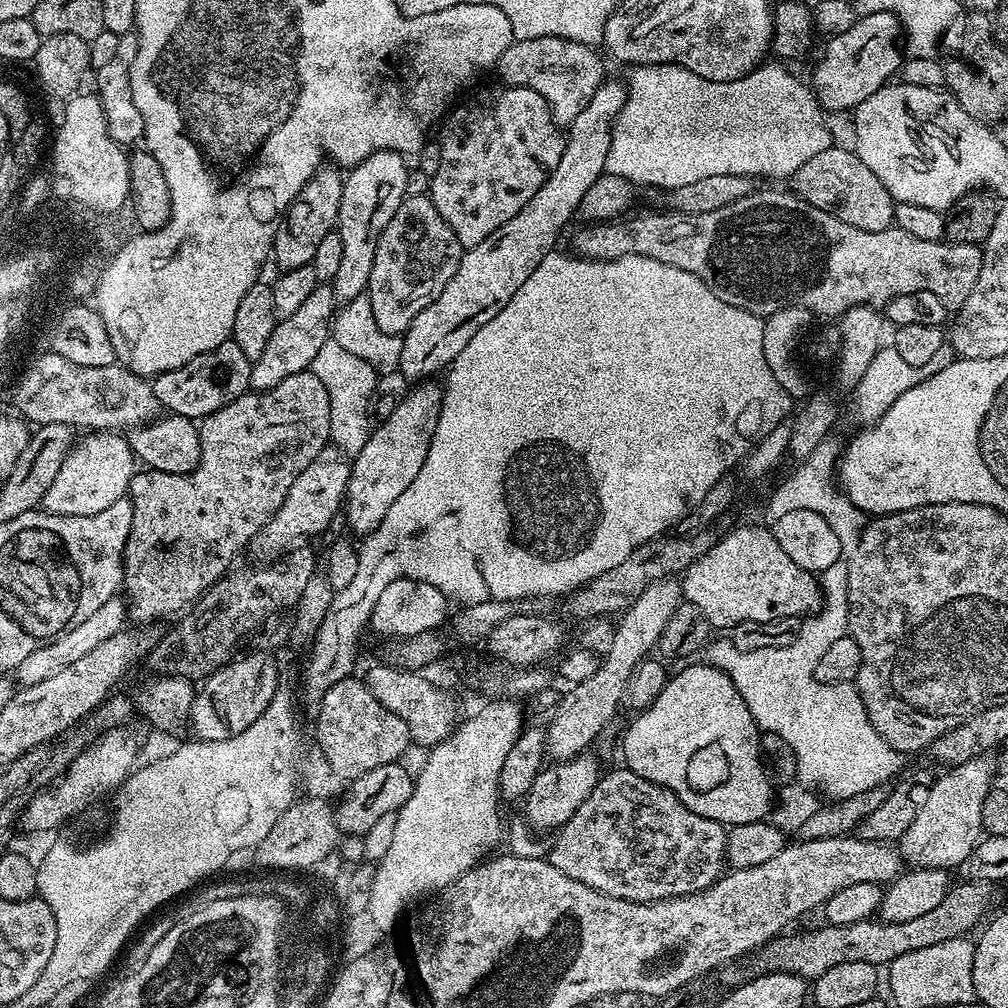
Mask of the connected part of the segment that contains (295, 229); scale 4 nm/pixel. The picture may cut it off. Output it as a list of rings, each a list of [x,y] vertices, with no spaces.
[[[321,166],[316,169],[310,182],[306,182],[306,186],[300,191],[296,203],[284,213],[276,231],[270,256],[273,261],[276,259],[277,269],[289,272],[298,266],[311,264],[322,238],[326,238],[326,234],[337,227],[336,219],[343,189],[344,176],[335,167]]]

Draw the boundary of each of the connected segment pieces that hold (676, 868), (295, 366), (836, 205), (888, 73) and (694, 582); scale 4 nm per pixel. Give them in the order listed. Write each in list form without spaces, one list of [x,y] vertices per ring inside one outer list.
[[[626,766],[617,772],[605,771],[594,786],[590,798],[555,833],[552,849],[547,849],[548,863],[570,878],[606,894],[610,898],[635,904],[652,904],[675,896],[692,896],[706,890],[720,879],[726,868],[724,851],[728,841],[725,825],[694,814],[673,792],[634,774]]]
[[[317,283],[316,289],[307,296],[306,302],[290,314],[285,320],[277,319],[274,334],[270,334],[270,342],[266,342],[266,350],[262,350],[262,358],[252,361],[250,370],[250,388],[253,392],[269,392],[278,382],[286,382],[299,372],[309,371],[318,358],[318,350],[330,339],[330,325],[334,319],[332,311],[338,308],[338,301],[331,283]]]
[[[831,146],[804,162],[790,177],[791,191],[810,206],[818,206],[818,210],[826,210],[834,218],[846,222],[846,226],[858,226],[858,230],[881,232],[893,227],[896,218],[897,201],[878,182],[878,174],[862,162],[855,151],[838,146]]]
[[[872,13],[869,16],[860,16],[846,30],[846,34],[838,34],[827,41],[824,53],[820,56],[820,61],[816,64],[816,69],[812,72],[811,87],[814,89],[820,107],[832,112],[844,112],[855,110],[870,94],[874,94],[878,89],[884,87],[893,79],[892,76],[901,71],[902,68],[902,27],[899,17],[894,13]]]
[[[752,524],[749,528],[736,528],[733,532],[724,532],[720,541],[706,554],[702,554],[694,564],[688,567],[682,576],[682,596],[687,603],[693,604],[708,619],[713,629],[730,630],[742,622],[774,622],[791,616],[807,617],[815,613],[822,603],[822,589],[817,577],[802,570],[798,562],[786,558],[782,546],[767,527]]]

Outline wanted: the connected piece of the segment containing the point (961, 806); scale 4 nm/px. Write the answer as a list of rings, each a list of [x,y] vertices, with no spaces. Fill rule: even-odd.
[[[977,758],[955,765],[945,776],[931,781],[924,801],[916,809],[914,822],[898,841],[898,851],[903,863],[917,868],[943,868],[953,870],[967,865],[968,855],[976,848],[984,832],[983,803],[993,787],[992,768],[987,759]]]

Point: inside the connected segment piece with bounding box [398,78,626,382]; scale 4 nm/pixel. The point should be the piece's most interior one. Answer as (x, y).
(489, 274)

